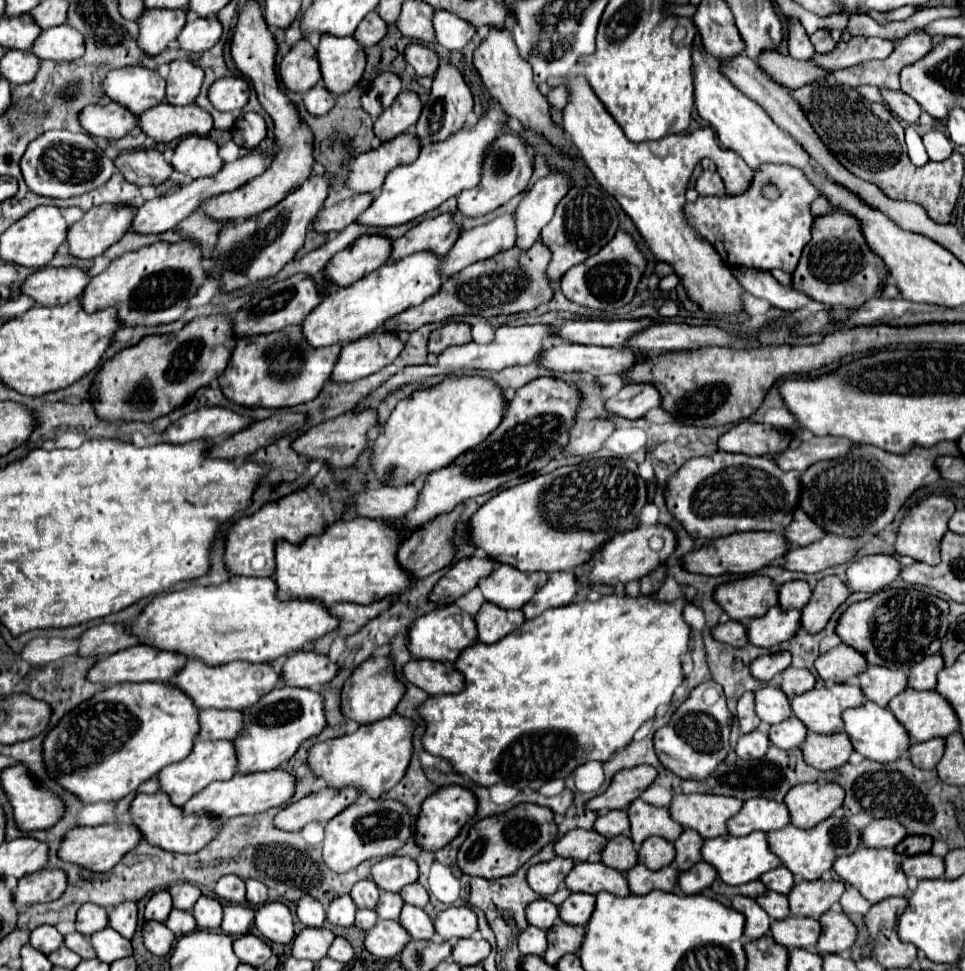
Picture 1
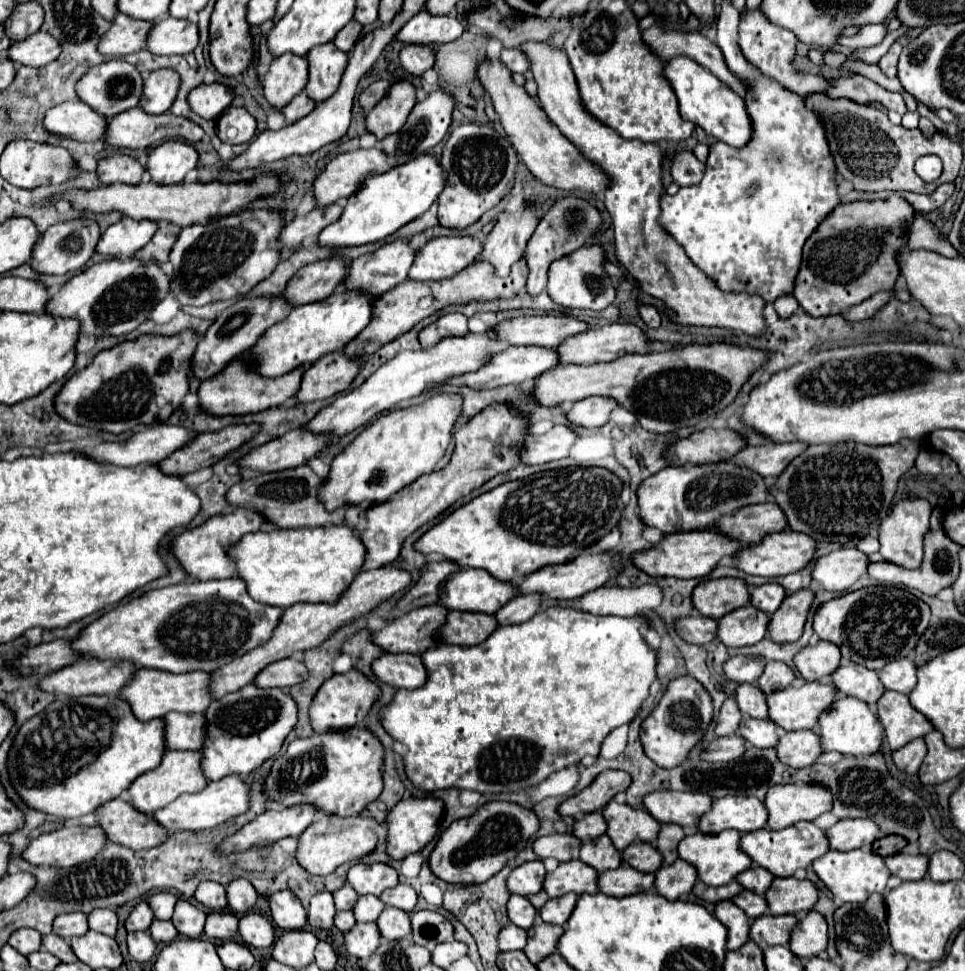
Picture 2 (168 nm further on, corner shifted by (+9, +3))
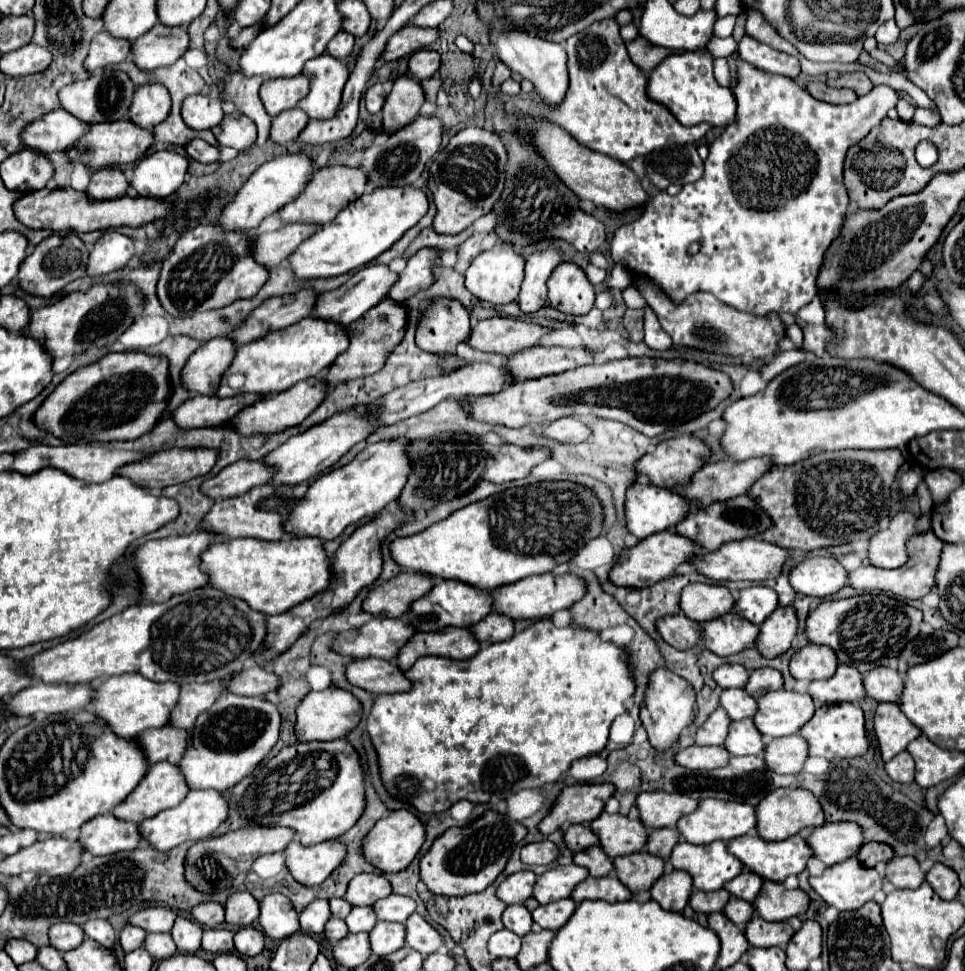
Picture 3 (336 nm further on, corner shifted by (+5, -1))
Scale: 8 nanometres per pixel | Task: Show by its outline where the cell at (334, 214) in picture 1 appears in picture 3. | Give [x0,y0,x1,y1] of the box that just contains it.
[253,223,321,271]

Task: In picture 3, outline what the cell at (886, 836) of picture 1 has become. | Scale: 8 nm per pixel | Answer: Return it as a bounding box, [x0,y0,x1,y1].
[807,821,863,865]

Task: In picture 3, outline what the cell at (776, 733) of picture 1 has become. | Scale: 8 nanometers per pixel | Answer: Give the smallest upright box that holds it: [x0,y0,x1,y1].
[725,719,765,755]

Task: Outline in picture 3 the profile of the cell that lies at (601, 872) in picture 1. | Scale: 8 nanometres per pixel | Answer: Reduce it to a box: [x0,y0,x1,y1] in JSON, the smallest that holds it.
[533,865,589,905]

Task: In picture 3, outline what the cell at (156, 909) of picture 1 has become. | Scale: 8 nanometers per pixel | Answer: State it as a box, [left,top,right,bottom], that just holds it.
[119,925,147,953]

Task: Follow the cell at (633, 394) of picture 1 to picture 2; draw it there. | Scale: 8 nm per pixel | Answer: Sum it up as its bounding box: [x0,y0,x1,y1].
[567,397,617,429]

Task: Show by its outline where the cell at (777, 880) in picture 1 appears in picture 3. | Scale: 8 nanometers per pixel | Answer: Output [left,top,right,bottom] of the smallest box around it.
[725,871,763,903]

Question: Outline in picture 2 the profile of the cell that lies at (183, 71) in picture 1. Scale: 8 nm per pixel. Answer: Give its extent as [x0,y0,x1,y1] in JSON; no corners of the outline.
[139,69,179,115]

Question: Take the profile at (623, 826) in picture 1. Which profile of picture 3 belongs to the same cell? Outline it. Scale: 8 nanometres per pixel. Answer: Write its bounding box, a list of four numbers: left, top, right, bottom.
[565,825,597,853]

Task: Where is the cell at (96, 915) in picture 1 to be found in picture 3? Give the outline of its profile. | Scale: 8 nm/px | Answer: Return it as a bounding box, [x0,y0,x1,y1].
[49,923,85,951]

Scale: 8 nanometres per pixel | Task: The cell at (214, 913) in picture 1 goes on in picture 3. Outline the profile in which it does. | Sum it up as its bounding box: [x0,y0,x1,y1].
[171,915,203,953]

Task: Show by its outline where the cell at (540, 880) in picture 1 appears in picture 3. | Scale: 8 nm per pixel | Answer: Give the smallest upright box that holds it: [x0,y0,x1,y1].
[497,871,537,905]

